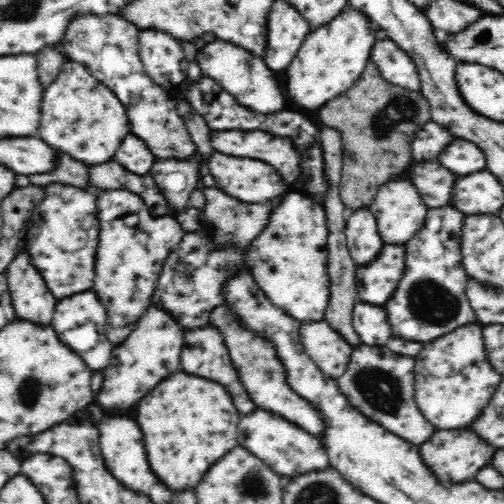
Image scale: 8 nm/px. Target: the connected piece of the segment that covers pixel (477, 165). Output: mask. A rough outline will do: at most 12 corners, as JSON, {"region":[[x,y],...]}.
{"region":[[455,138],[436,160],[458,176],[486,169],[478,145]]}

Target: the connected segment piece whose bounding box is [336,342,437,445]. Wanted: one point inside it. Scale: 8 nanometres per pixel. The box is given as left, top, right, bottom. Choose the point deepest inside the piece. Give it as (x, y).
(380, 384)

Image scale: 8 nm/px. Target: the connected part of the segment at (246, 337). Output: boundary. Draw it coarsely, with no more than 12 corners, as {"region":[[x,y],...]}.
{"region":[[208,319],[224,336],[254,404],[312,435],[322,415],[288,385],[274,345],[233,322]]}

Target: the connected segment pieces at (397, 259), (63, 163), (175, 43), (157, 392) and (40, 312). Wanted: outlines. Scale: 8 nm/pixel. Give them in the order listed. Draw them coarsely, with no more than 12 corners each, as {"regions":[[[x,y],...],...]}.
{"regions":[[[405,245],[358,265],[358,301],[384,304],[404,275]],[[58,154],[50,174],[30,176],[34,186],[88,186],[88,166]],[[141,30],[139,58],[167,91],[180,88],[190,64],[181,41]],[[172,374],[138,402],[148,462],[194,491],[239,445],[222,384]],[[28,251],[5,274],[18,320],[51,326],[57,299]]]}

